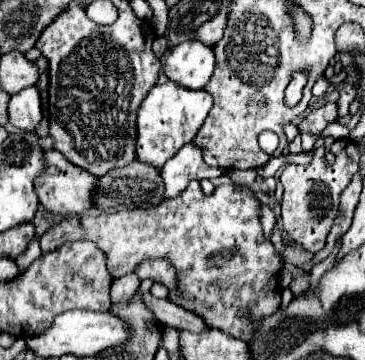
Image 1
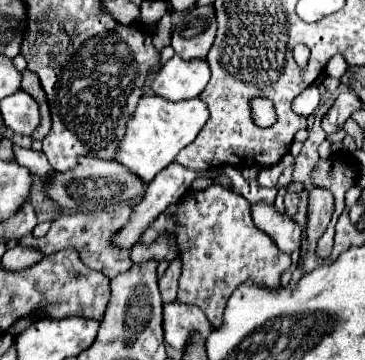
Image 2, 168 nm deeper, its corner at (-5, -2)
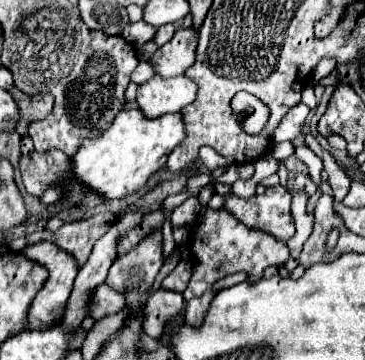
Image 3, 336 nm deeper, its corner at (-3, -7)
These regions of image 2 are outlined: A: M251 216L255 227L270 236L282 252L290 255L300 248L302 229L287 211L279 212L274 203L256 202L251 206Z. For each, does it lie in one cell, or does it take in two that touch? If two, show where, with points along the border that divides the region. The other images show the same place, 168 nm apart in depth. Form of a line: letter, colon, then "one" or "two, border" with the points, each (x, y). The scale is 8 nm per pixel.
A: one

